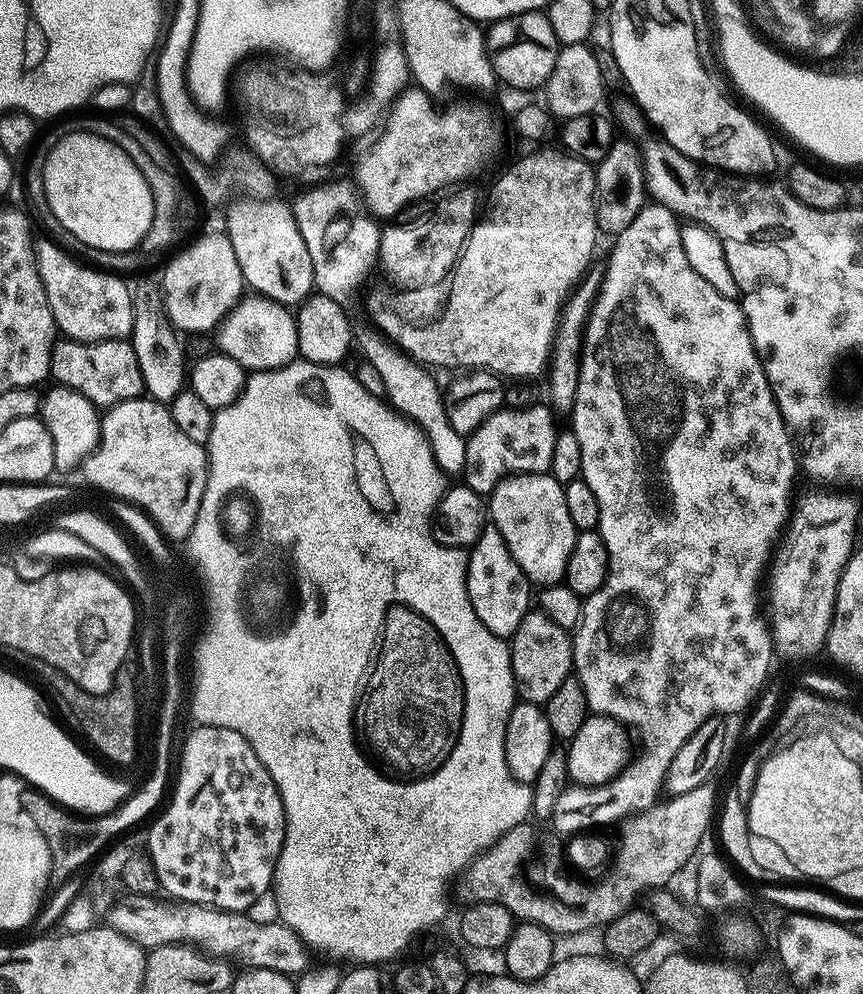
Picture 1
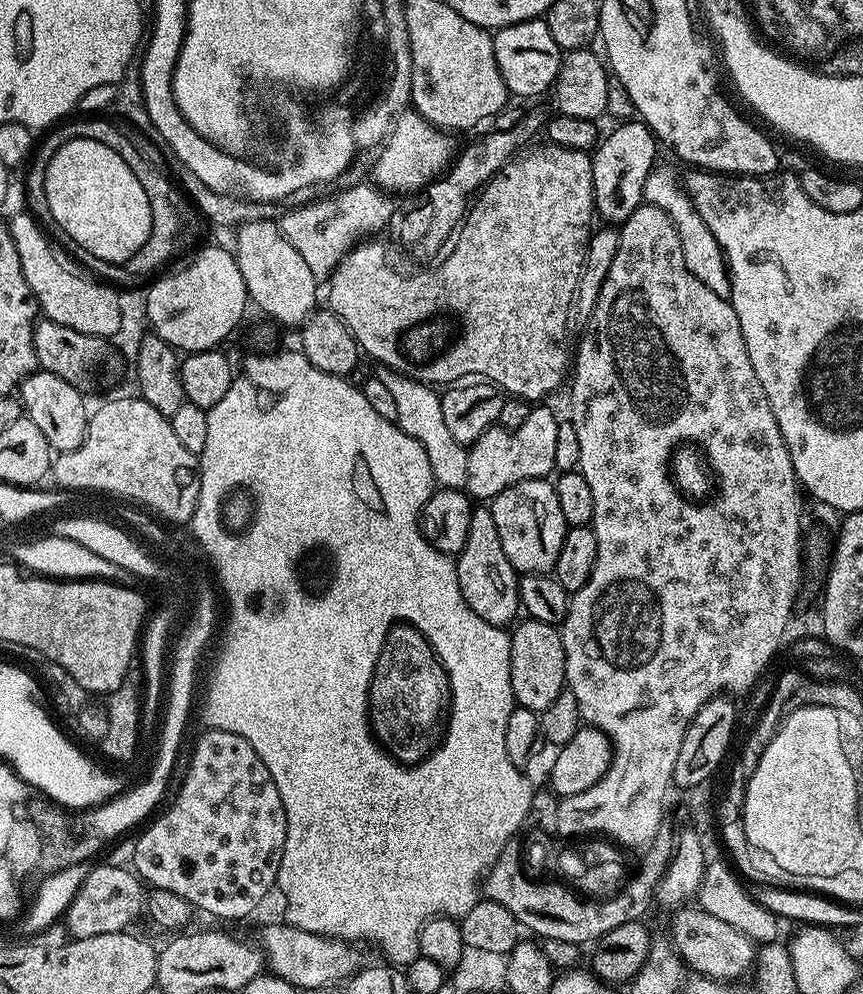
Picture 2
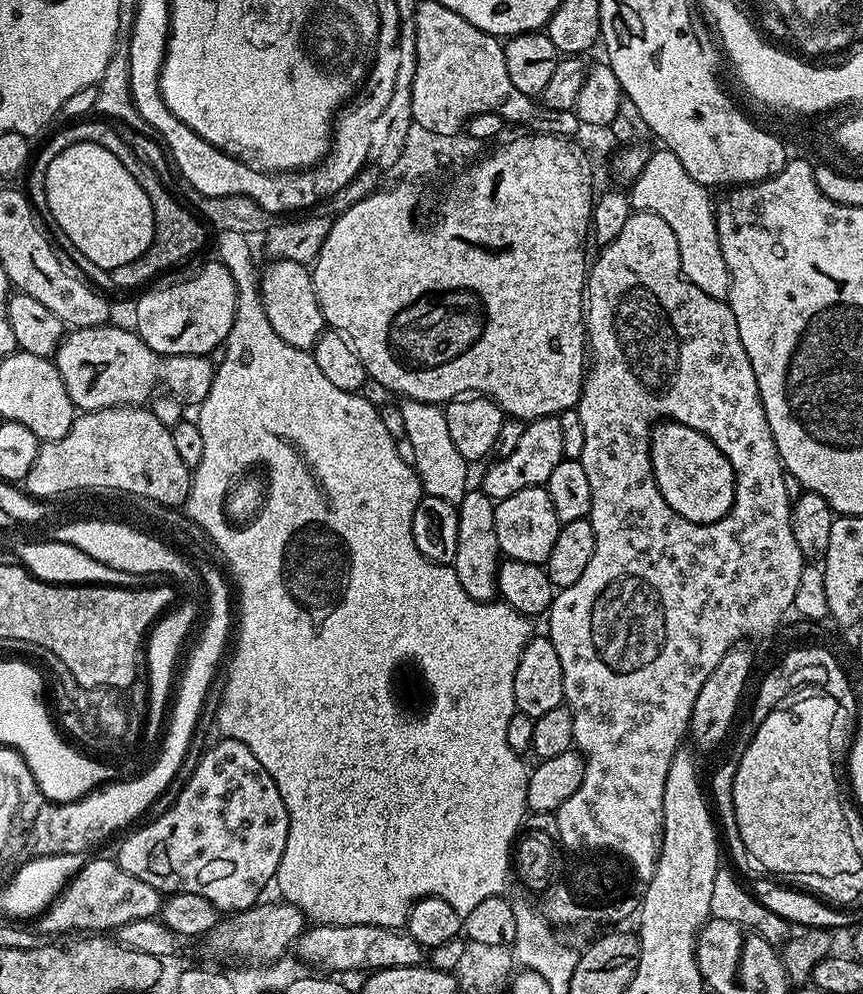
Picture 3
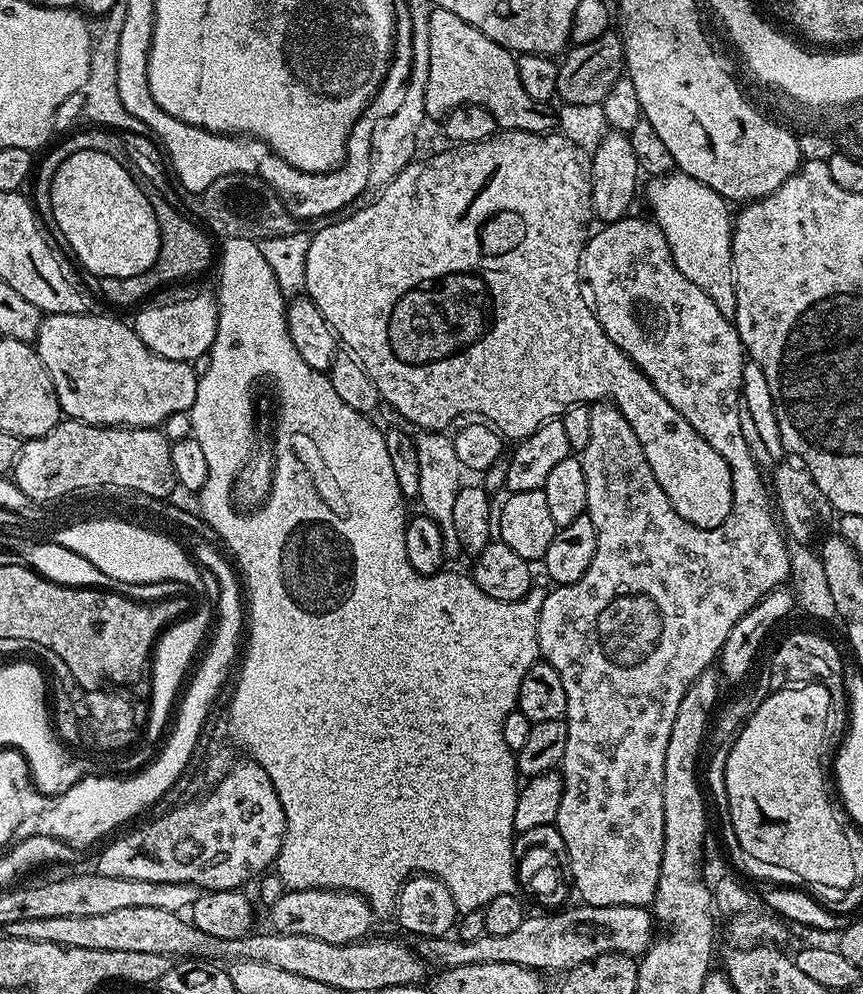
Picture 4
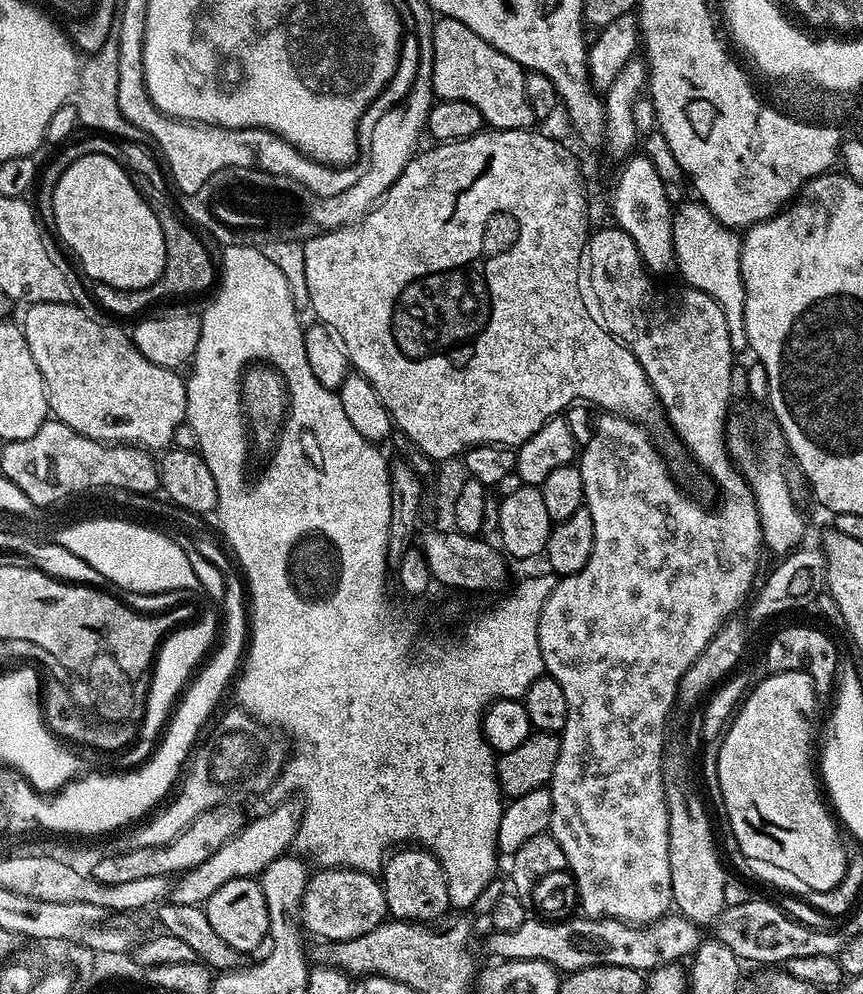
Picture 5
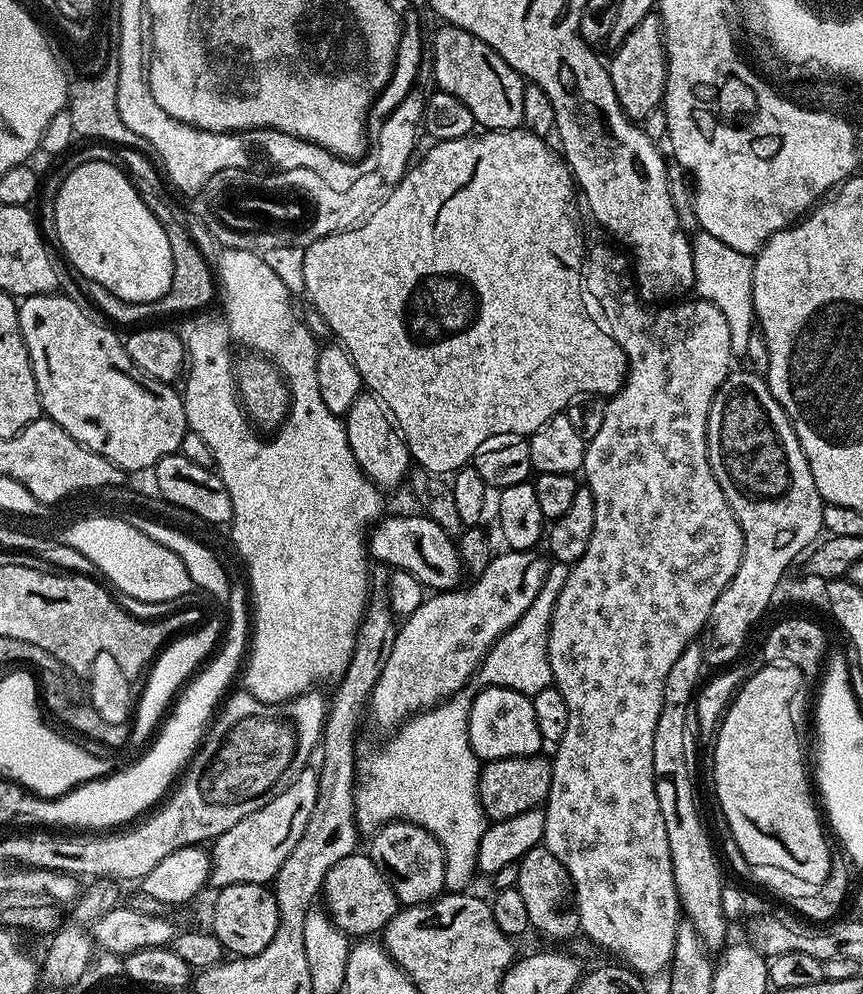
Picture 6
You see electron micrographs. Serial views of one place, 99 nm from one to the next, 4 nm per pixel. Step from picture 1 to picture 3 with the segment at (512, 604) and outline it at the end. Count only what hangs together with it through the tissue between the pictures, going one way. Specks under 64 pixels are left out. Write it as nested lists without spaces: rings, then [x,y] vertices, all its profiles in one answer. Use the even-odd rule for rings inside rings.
[[[469,490],[456,505],[458,514],[458,550],[454,554],[451,567],[458,574],[458,582],[462,582],[462,590],[470,594],[470,598],[481,602],[492,602],[497,599],[497,576],[502,561],[502,553],[498,546],[498,530],[494,530],[494,510],[496,504],[482,490]]]

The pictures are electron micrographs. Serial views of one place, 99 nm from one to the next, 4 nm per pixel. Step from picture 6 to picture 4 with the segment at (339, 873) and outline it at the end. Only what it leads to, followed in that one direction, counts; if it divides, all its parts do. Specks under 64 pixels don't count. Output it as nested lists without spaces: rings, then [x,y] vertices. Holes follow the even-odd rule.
[[[311,888],[310,890],[285,890],[280,899],[270,906],[271,927],[282,934],[306,934],[322,938],[322,942],[352,944],[365,939],[372,928],[374,913],[361,896],[330,888]]]

